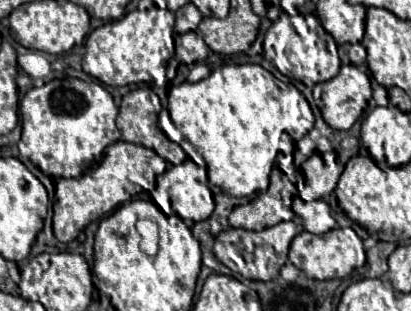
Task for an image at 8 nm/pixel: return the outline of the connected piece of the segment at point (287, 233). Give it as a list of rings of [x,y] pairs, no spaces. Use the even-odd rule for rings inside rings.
[[[281,222],[281,224],[265,228],[261,232],[229,228],[215,238],[213,252],[219,258],[219,262],[223,262],[229,270],[233,270],[233,272],[237,272],[249,280],[269,282],[269,280],[279,276],[281,266],[287,262],[289,244],[297,236],[297,232],[299,232],[299,226],[295,222]]]

